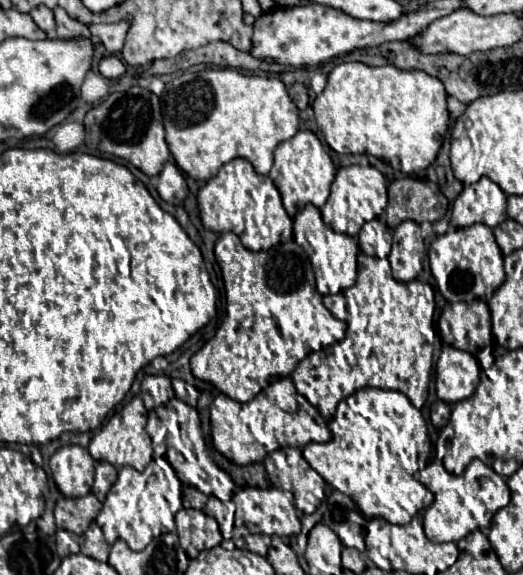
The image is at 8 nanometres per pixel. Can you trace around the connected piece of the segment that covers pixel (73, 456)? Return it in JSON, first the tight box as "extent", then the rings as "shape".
{"extent":[51,446,93,498],"shape":[[[63,446],[51,456],[51,472],[57,488],[67,498],[79,498],[91,492],[93,464],[91,454],[81,446]]]}

